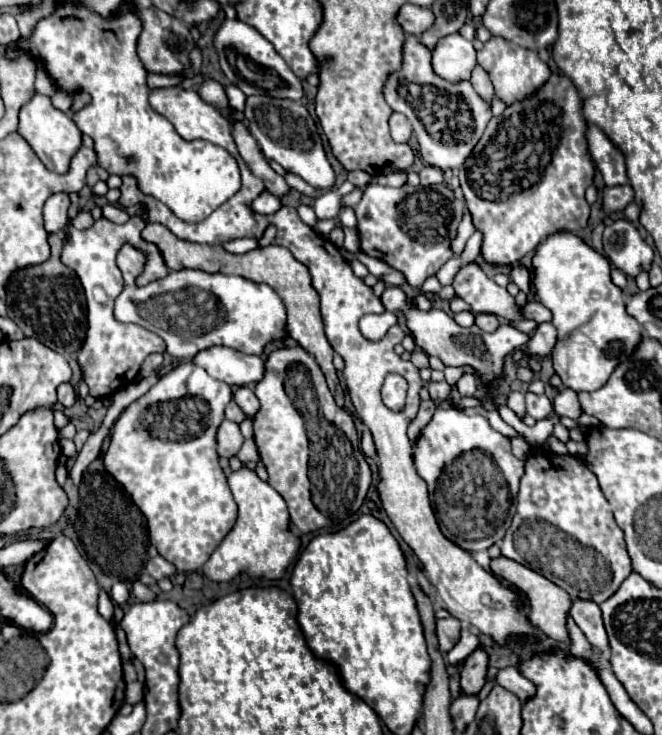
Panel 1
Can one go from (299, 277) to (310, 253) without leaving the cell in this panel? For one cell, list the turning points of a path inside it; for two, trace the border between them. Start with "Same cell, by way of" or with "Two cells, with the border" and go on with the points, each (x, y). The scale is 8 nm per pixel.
Two cells, with the border (274, 244), (289, 249), (293, 257), (309, 269), (313, 287), (317, 290), (320, 297), (320, 312), (324, 323), (324, 332), (329, 345), (334, 349)

